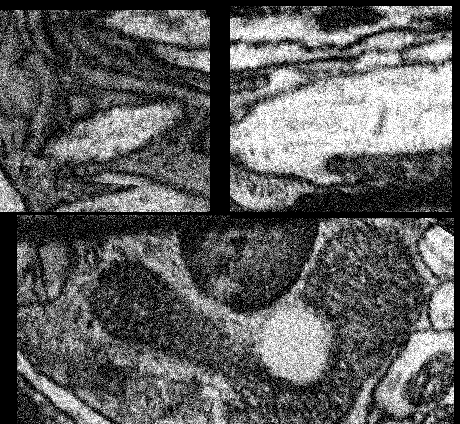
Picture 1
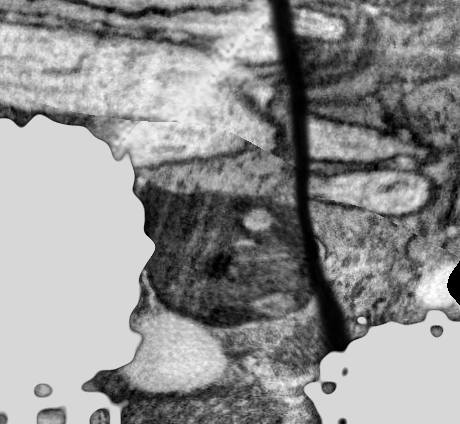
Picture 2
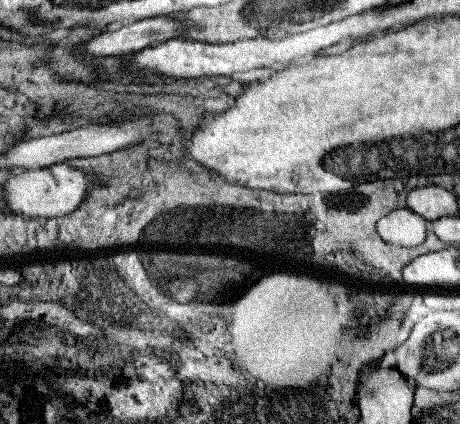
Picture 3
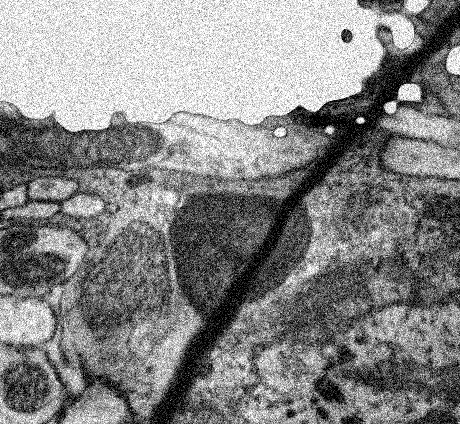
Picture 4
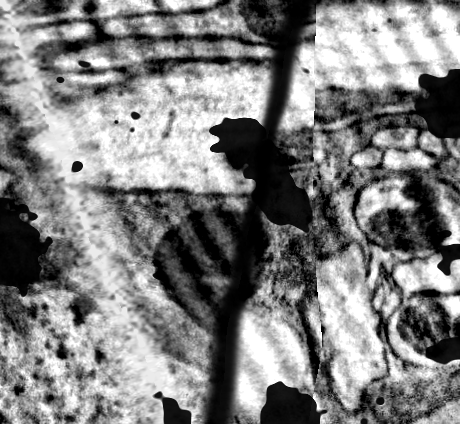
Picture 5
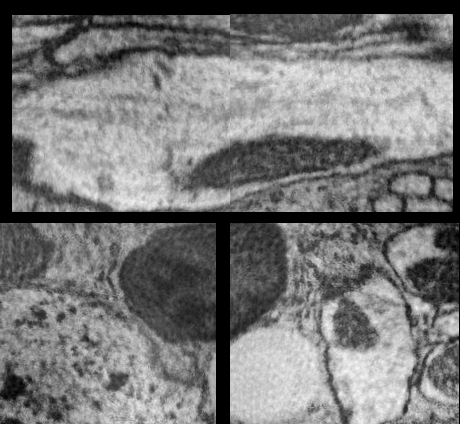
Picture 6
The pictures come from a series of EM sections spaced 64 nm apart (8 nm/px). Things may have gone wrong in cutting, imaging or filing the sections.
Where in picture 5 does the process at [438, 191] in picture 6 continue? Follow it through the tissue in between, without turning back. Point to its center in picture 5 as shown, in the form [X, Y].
[429, 142]

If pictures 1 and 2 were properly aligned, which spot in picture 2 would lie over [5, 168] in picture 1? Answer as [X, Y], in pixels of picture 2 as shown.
[456, 136]

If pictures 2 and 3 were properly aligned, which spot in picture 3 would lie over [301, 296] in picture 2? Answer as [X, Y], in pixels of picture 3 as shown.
[157, 281]

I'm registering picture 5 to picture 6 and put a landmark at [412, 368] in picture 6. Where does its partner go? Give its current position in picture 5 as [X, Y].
[384, 323]

